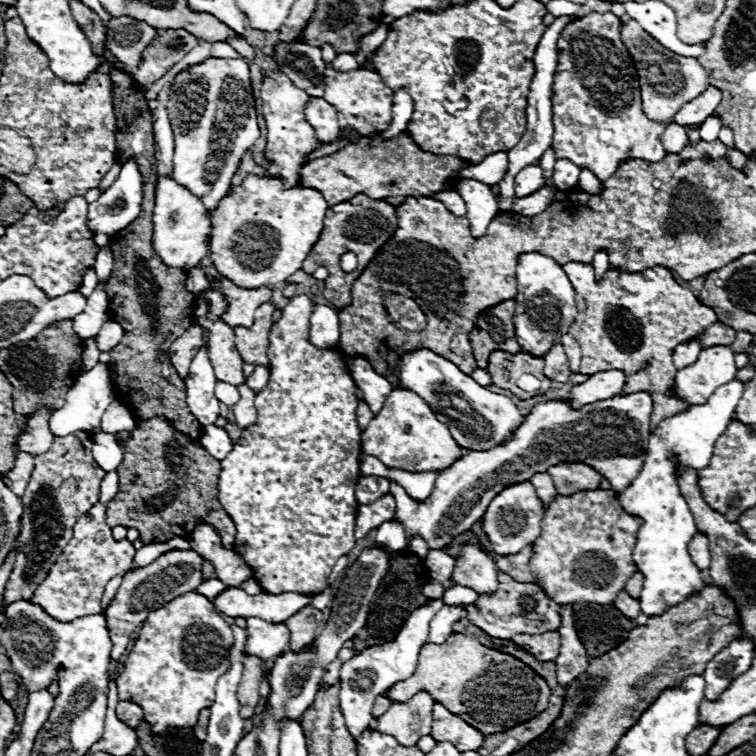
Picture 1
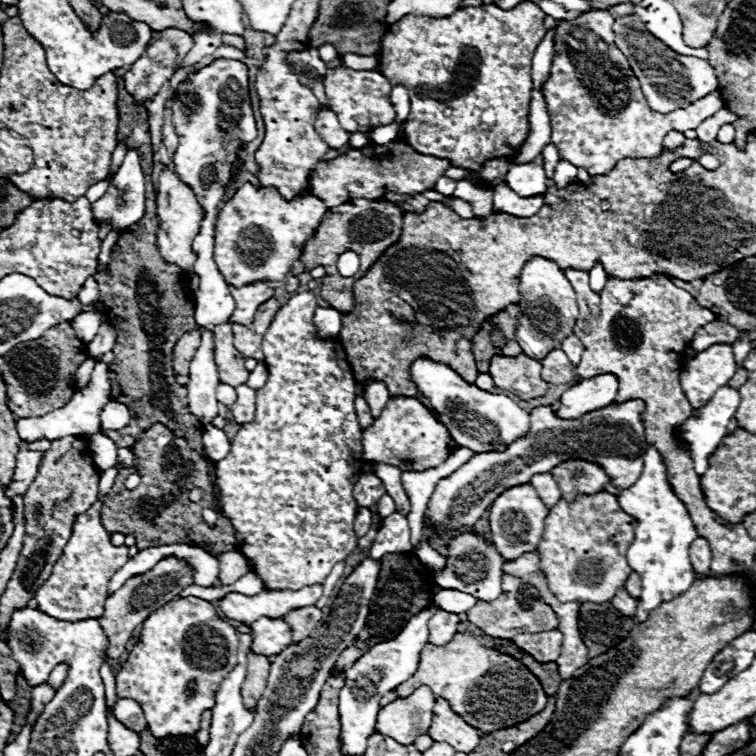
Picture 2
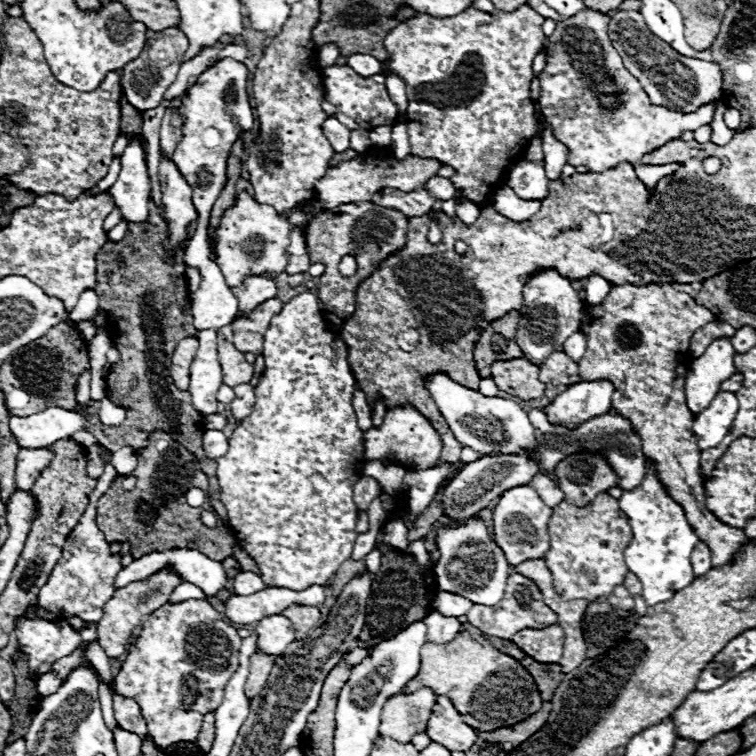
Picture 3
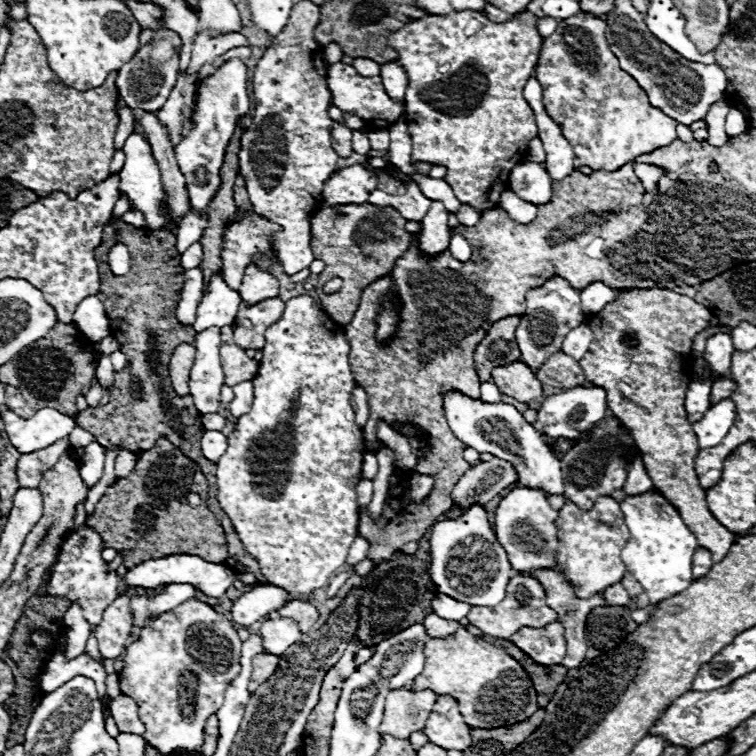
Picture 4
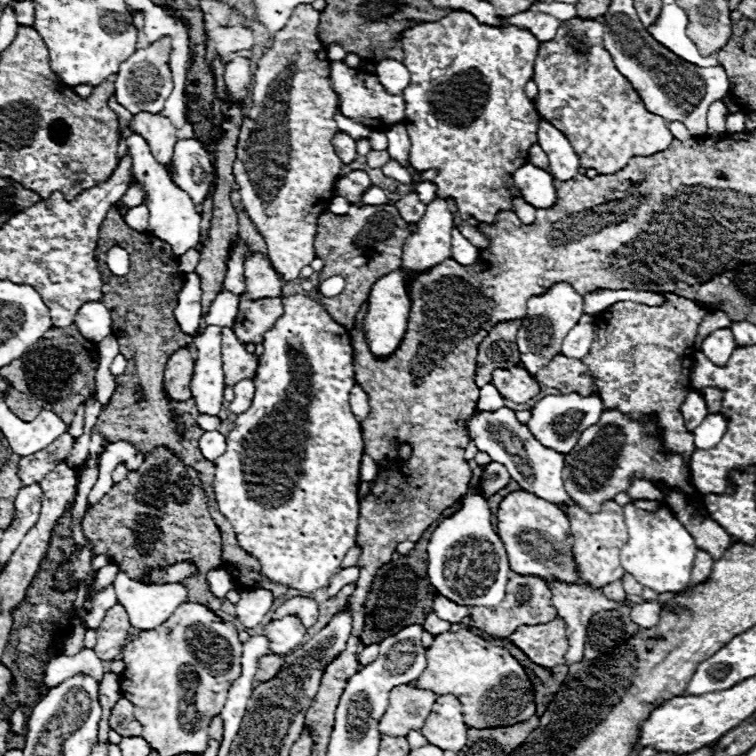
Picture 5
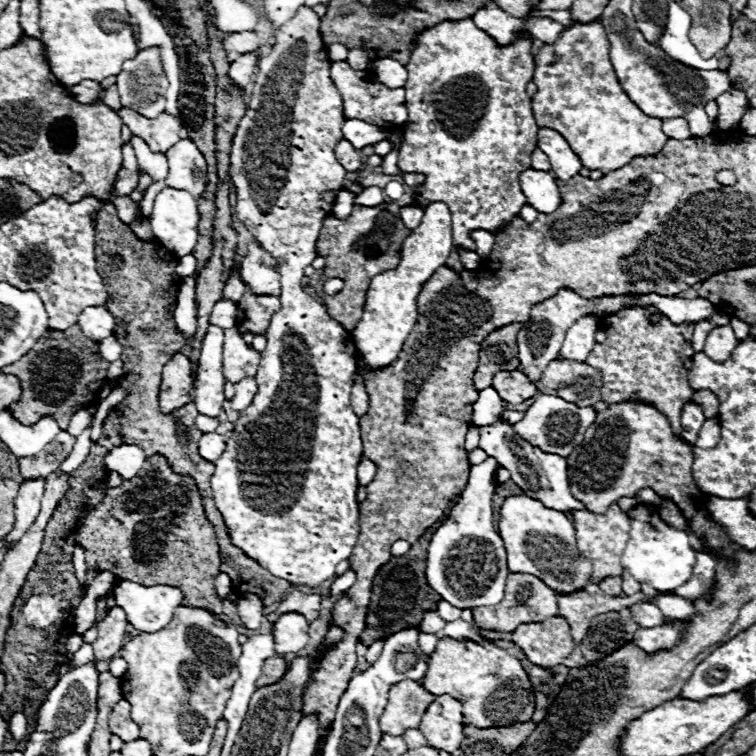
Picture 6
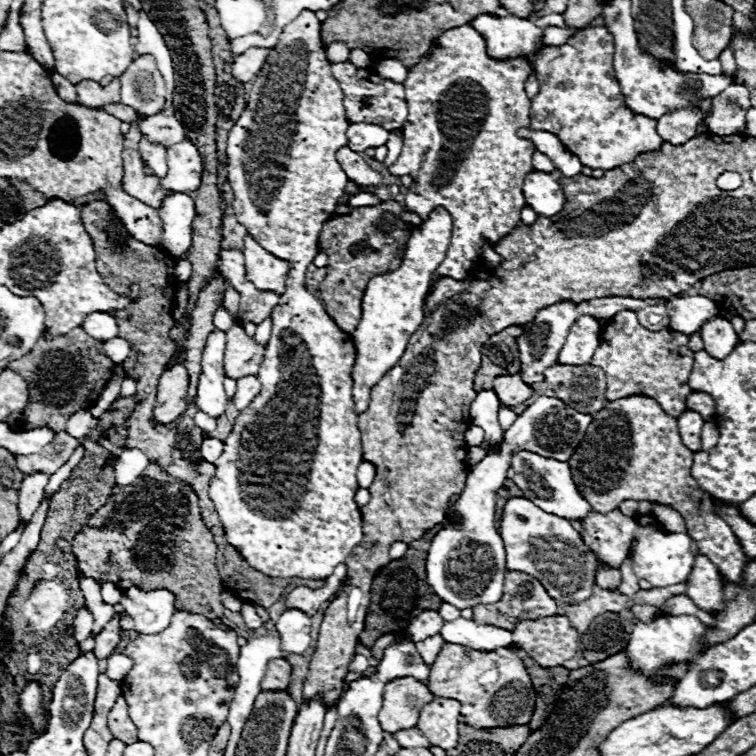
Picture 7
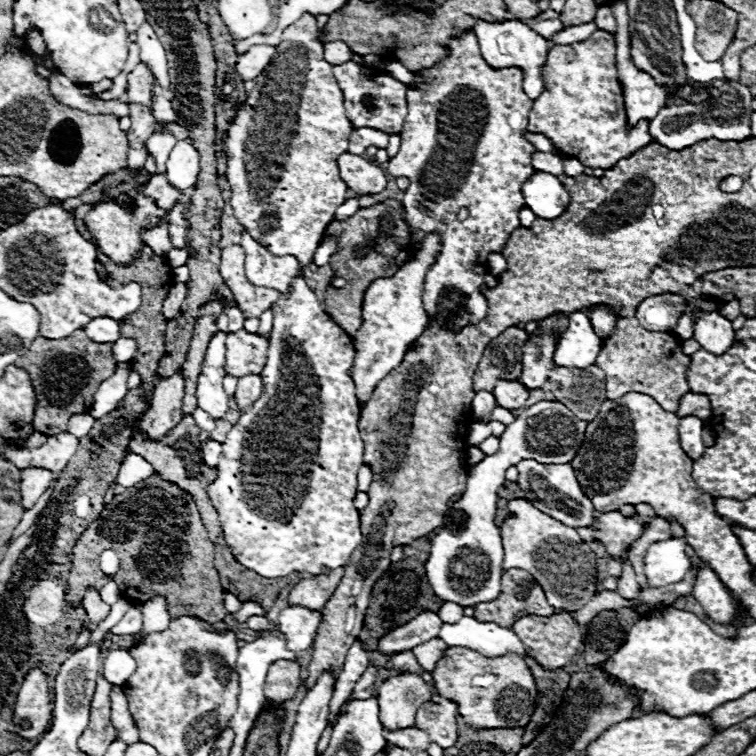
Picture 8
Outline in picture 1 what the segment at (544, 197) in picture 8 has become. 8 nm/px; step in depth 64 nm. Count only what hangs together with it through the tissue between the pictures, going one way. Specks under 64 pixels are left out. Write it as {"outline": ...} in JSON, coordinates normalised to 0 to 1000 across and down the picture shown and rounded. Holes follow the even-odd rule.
{"outline":[[[709,217],[696,220],[690,228],[685,228],[685,233],[680,235],[680,251],[683,259],[701,259],[701,254],[709,254],[717,243],[722,243],[722,235],[717,233],[717,222],[712,222]]]}

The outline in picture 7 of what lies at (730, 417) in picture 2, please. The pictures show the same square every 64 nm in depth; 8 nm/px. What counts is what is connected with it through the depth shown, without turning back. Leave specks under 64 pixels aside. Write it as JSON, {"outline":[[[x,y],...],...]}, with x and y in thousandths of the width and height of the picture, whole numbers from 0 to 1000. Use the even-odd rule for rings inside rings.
{"outline":[[[934,558],[931,566],[929,566],[929,574],[926,574],[926,587],[929,587],[929,595],[939,595],[944,593],[950,585],[950,563],[944,558]]]}

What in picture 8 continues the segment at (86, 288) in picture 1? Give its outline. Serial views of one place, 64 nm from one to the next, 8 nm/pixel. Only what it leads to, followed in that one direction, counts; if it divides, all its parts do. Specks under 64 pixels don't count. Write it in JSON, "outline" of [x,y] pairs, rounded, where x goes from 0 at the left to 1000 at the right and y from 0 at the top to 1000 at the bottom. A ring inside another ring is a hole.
{"outline":[[[124,421],[111,431],[111,439],[124,452],[151,452],[159,447],[156,426],[148,421]]]}

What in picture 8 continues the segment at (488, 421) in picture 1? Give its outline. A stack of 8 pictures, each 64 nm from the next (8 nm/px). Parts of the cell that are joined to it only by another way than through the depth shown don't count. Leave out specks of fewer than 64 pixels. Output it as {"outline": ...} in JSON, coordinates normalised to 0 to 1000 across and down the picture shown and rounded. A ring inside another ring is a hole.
{"outline":[[[688,608],[685,614],[685,643],[693,648],[696,661],[701,661],[712,675],[722,677],[725,683],[733,683],[735,688],[743,688],[746,693],[754,693],[757,698],[765,696],[780,696],[783,685],[788,680],[780,659],[770,651],[759,619],[754,614],[714,614],[709,608]]]}

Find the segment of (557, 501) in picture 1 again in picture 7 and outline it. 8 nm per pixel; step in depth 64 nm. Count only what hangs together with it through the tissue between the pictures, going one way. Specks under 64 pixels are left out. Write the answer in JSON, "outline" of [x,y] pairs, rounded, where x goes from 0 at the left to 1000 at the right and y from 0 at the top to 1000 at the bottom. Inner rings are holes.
{"outline":[[[817,672],[804,680],[778,677],[778,683],[767,688],[767,712],[791,743],[799,743],[807,751],[820,751],[831,738],[839,696],[841,688],[825,683]]]}

